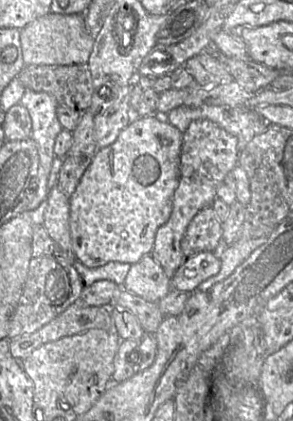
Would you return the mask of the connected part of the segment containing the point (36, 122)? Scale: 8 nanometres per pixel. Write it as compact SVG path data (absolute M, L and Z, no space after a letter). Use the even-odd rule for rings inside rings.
M25 89L19 104L27 109L31 117L30 138L36 143L39 154L38 187L35 196L26 207L26 210L34 210L48 197L47 183L55 158L54 143L63 128L56 115L59 103L53 96Z

